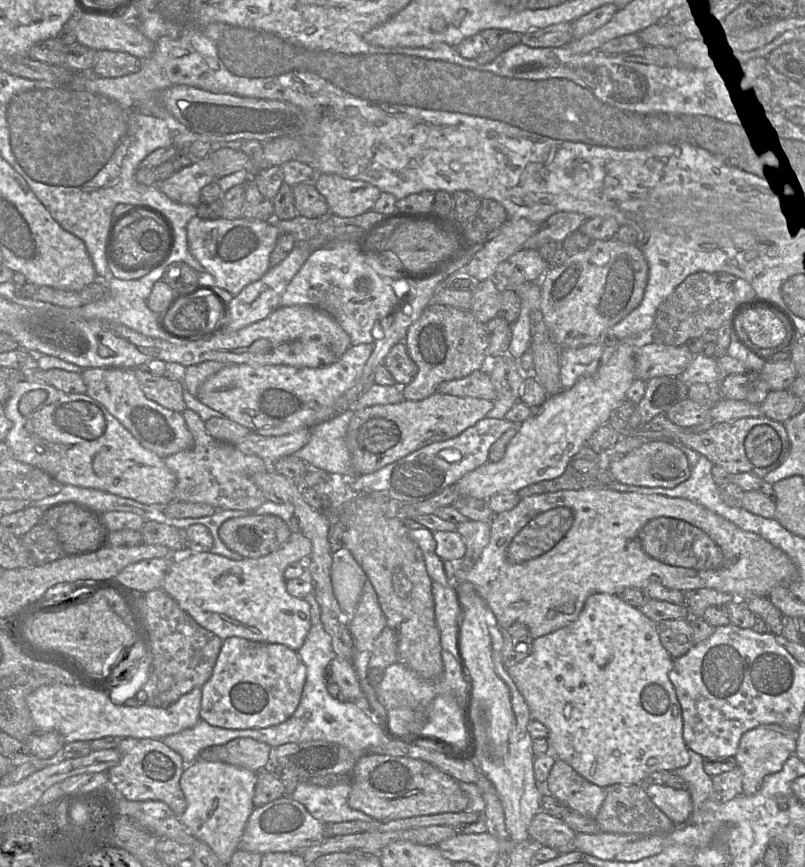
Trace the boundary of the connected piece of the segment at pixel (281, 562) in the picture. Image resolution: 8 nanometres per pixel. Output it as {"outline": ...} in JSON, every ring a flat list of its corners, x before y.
{"outline":[[293,531,278,550,259,558,232,560,212,552,187,552,174,557,174,563,165,576,161,588,166,591,195,621,222,640,241,637,248,640,283,644,299,650,311,627,310,605,302,598,288,593,285,569,292,563,306,561,312,551,312,542,302,532]]}

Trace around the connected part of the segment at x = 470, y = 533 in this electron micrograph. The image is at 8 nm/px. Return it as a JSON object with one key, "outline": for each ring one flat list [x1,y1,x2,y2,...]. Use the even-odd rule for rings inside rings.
{"outline":[[467,520,457,524,456,530,466,545,466,553,458,562,460,568,471,568,480,558,490,540,490,523]]}

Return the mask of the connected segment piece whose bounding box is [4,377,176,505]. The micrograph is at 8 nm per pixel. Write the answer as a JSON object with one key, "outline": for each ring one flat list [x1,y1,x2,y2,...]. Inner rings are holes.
{"outline":[[24,377,15,385,10,397,5,401,4,410,6,417,12,422,4,441,16,460,45,471,64,485,99,489,143,504,168,505,175,501,176,476,166,466,164,459,143,447,103,404,87,393,66,393,52,385],[33,389,44,390,47,398,33,412,24,415,19,410,20,399]]}

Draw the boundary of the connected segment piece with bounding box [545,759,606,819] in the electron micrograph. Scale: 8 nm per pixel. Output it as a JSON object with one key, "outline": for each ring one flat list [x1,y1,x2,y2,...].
{"outline":[[556,759,545,782,545,791,587,818,595,819,606,797,603,787,589,782,568,763]]}

